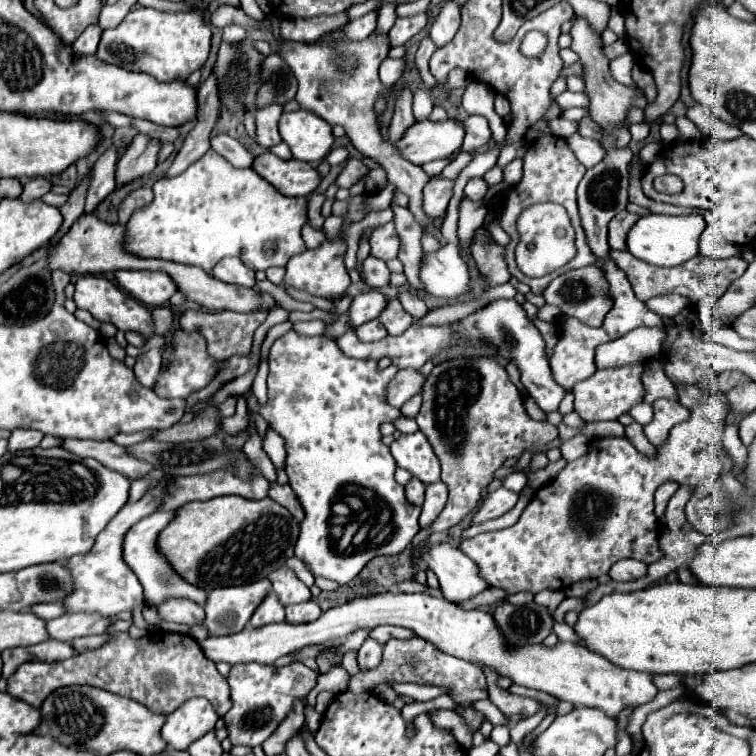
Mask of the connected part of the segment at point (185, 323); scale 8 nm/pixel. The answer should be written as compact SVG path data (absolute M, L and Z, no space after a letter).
M186 311L180 315L180 327L184 331L198 331L208 345L208 355L214 359L224 359L232 355L248 355L252 347L252 335L256 327L266 319L268 311L252 311L252 313L232 313L232 311L222 311L222 313L204 313L204 311Z

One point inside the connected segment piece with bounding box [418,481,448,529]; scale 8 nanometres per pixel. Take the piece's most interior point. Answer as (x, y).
(436, 494)

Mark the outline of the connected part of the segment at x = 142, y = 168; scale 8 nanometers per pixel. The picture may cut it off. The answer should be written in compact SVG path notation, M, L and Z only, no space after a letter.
M146 133L136 135L132 145L116 165L116 181L130 183L132 179L142 177L144 173L150 173L158 163L160 147L162 147L162 141L156 137L150 137Z

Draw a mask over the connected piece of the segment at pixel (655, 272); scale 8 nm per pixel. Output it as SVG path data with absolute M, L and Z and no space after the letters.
M610 251L610 257L626 273L626 277L632 283L632 289L634 289L638 299L650 299L650 297L664 295L664 293L678 293L678 295L688 297L692 301L692 305L702 303L702 301L714 301L716 303L716 299L720 299L720 295L724 295L728 285L732 281L736 281L740 275L744 275L744 271L748 269L748 263L740 255L730 257L730 259L710 259L702 253L698 253L688 263L684 263L680 267L672 267L672 269L648 265L648 263L636 259L634 255L626 253L626 251Z

